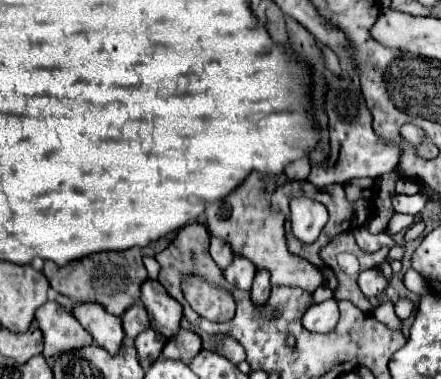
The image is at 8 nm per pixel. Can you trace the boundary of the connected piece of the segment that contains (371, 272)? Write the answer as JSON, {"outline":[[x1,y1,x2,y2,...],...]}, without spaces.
{"outline":[[367,269,367,271,363,271,359,275,357,283,359,283,359,289,363,289,365,297,375,297,375,295,379,295,387,287,389,279,379,275,375,269]]}

